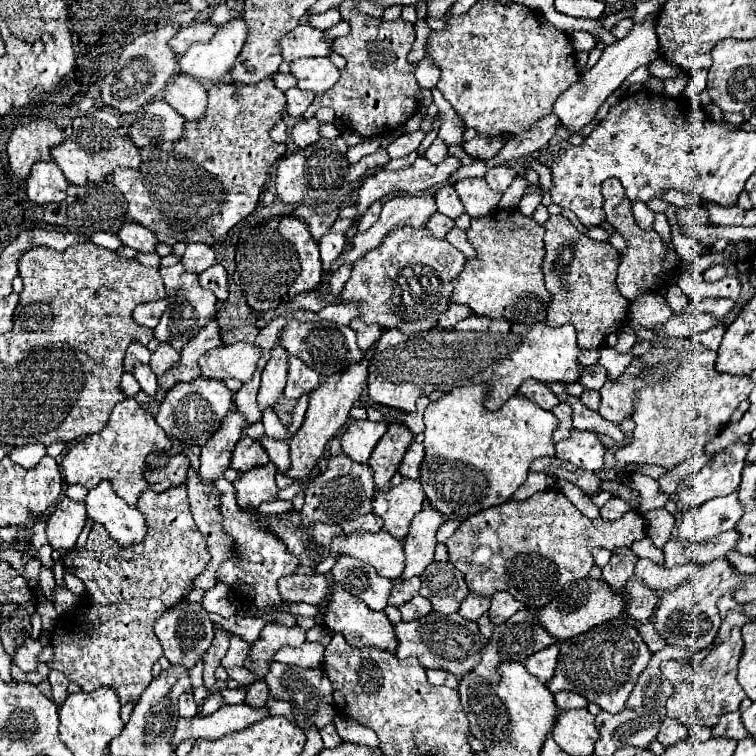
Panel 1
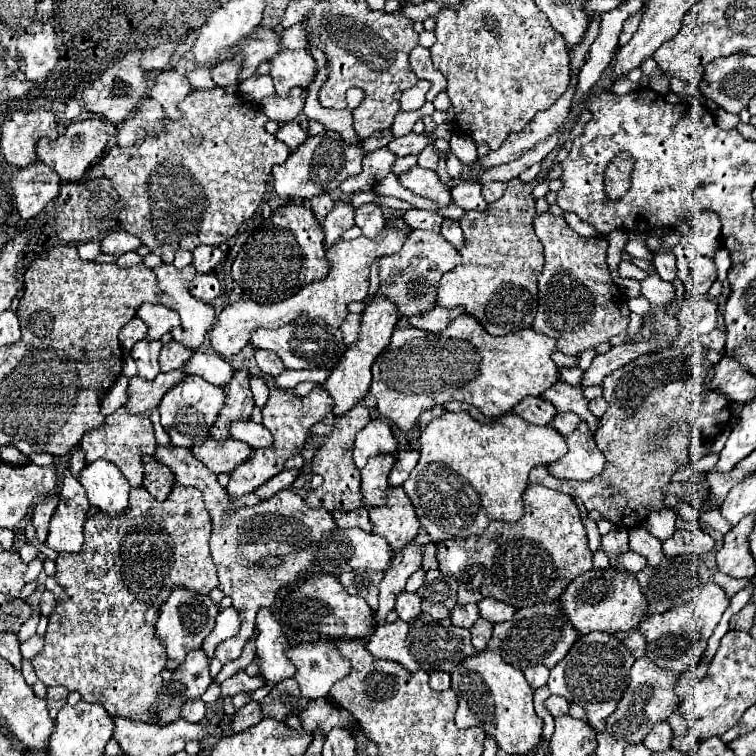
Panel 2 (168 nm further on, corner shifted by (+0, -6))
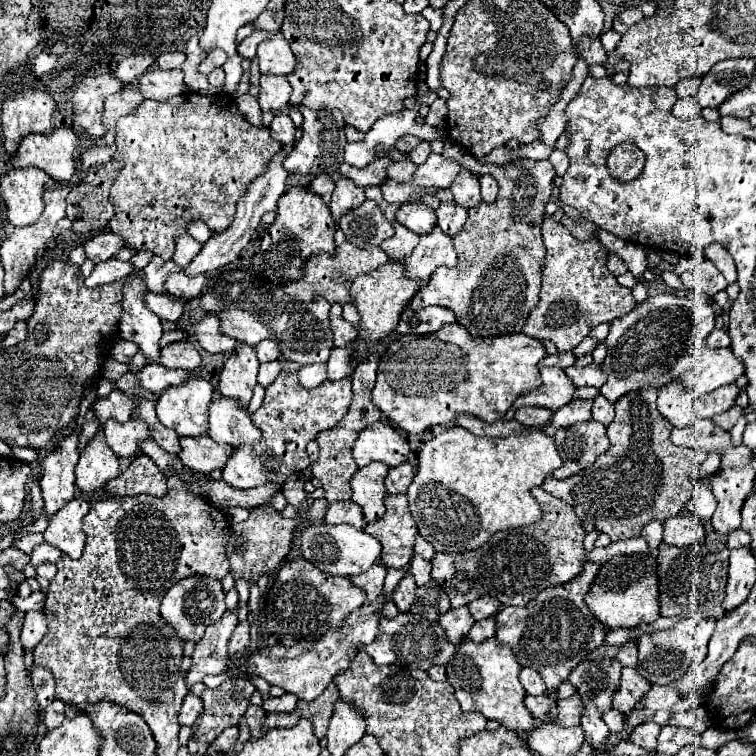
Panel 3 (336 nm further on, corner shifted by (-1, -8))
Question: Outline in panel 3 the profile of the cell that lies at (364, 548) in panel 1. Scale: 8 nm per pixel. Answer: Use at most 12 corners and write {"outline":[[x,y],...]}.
{"outline":[[350,524],[304,528],[302,554],[350,578],[380,562],[382,544]]}

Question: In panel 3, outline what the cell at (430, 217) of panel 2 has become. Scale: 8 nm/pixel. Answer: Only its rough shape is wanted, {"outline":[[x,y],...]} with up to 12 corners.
{"outline":[[410,202],[396,220],[414,234],[436,226],[436,212],[422,202]]}

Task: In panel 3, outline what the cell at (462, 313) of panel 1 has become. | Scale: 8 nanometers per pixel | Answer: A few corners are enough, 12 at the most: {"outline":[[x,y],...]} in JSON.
{"outline":[[406,308],[398,334],[430,334],[456,322],[450,308]]}

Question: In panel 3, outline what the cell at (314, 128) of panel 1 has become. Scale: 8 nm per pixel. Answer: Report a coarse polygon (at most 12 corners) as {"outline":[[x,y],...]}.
{"outline":[[276,114],[270,134],[282,144],[296,142],[296,126],[288,114]]}

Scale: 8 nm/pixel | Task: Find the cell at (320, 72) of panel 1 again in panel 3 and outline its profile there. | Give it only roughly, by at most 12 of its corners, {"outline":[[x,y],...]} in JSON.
{"outline":[[278,32],[258,46],[262,76],[296,68],[290,44]]}

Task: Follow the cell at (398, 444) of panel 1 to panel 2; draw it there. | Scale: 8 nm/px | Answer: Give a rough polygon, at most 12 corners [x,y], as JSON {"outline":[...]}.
{"outline":[[393,454],[369,458],[361,470],[363,506],[383,506]]}

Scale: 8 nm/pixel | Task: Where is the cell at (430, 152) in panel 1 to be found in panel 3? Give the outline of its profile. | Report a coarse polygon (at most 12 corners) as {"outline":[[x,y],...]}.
{"outline":[[420,142],[408,156],[416,166],[432,154],[428,142]]}

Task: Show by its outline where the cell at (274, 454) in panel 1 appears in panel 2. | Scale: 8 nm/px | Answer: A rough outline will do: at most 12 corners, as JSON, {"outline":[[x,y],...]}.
{"outline":[[231,422],[229,436],[251,448],[273,444],[263,424]]}

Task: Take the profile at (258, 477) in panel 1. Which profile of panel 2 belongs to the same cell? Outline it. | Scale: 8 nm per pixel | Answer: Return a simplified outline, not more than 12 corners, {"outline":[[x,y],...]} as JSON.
{"outline":[[323,386],[303,398],[271,388],[267,450],[229,472],[229,494],[249,494],[303,450],[309,428],[333,414]]}

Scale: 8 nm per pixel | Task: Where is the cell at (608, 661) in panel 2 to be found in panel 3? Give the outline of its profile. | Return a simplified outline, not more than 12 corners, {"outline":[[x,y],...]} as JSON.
{"outline":[[586,658],[568,676],[584,704],[586,742],[602,746],[620,686],[616,658]]}

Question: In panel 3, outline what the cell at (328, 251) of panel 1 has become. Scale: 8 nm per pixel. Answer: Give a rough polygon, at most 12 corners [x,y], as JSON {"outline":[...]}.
{"outline":[[340,176],[330,202],[332,218],[362,206],[364,190]]}

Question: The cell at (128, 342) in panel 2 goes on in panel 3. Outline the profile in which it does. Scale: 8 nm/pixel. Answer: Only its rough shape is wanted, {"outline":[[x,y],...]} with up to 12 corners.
{"outline":[[118,340],[112,358],[118,362],[130,360],[138,346],[128,340]]}

